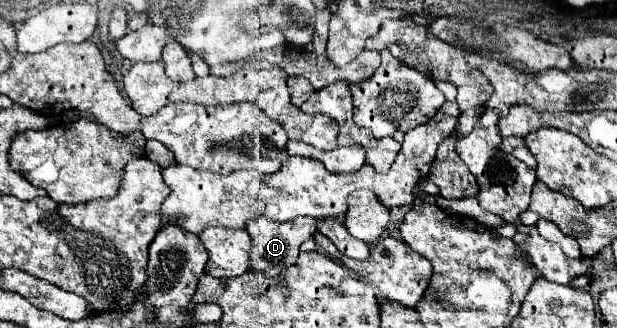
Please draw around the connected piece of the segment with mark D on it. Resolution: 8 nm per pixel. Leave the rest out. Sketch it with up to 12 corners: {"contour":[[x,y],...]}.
{"contour":[[316,219],[248,223],[250,269],[280,277],[300,245],[316,231]]}

